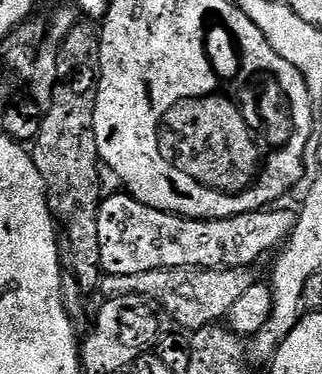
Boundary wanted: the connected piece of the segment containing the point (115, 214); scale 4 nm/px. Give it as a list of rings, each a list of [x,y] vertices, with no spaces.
[[[120,193],[102,198],[97,214],[99,221],[99,257],[101,270],[106,276],[142,275],[155,269],[175,269],[176,267],[247,267],[252,268],[256,259],[264,257],[268,251],[276,252],[292,235],[297,224],[297,215],[289,211],[266,209],[239,213],[226,219],[188,219],[185,215],[172,215],[170,211],[160,211],[148,207],[128,193]]]

